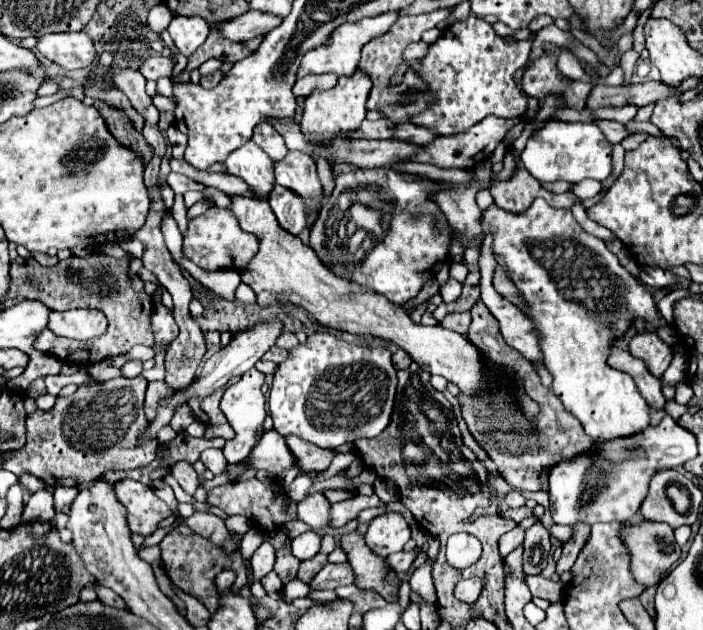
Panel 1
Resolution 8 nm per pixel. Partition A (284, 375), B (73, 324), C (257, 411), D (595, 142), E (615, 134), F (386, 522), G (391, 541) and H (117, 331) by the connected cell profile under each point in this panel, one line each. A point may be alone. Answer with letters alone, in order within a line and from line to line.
A
B
C
D
E
F G
H

